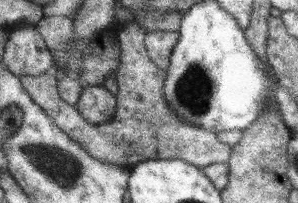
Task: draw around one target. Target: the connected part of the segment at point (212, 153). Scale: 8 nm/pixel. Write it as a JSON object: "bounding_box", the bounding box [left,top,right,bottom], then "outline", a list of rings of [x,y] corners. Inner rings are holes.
{"bounding_box":[19,21,233,169],"outline":[[[135,21],[119,25],[115,34],[120,46],[120,63],[115,76],[117,86],[116,113],[106,123],[88,127],[75,105],[67,104],[58,93],[58,78],[50,70],[39,76],[19,76],[29,96],[51,117],[51,120],[78,142],[89,156],[119,167],[131,169],[144,160],[186,160],[199,169],[215,163],[228,163],[233,146],[221,142],[216,133],[182,121],[163,96],[166,72],[147,56],[144,38],[147,31]]]}

